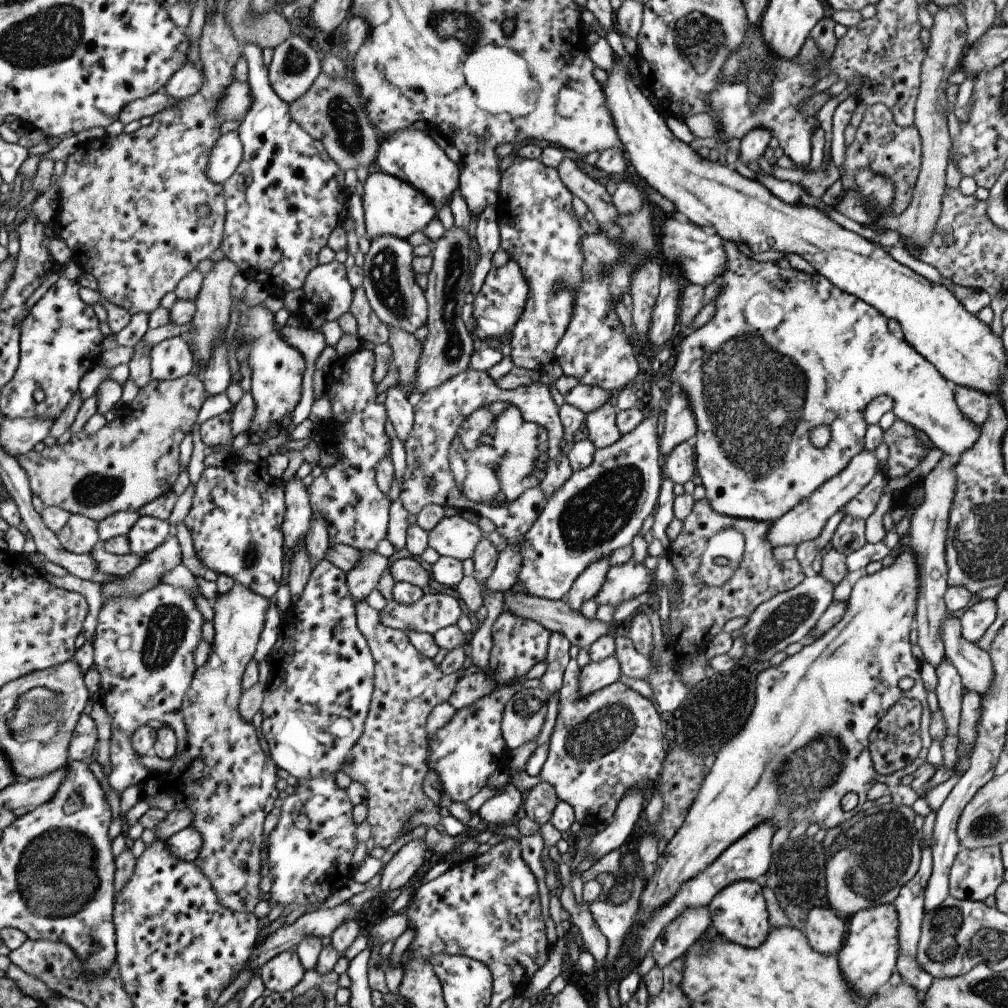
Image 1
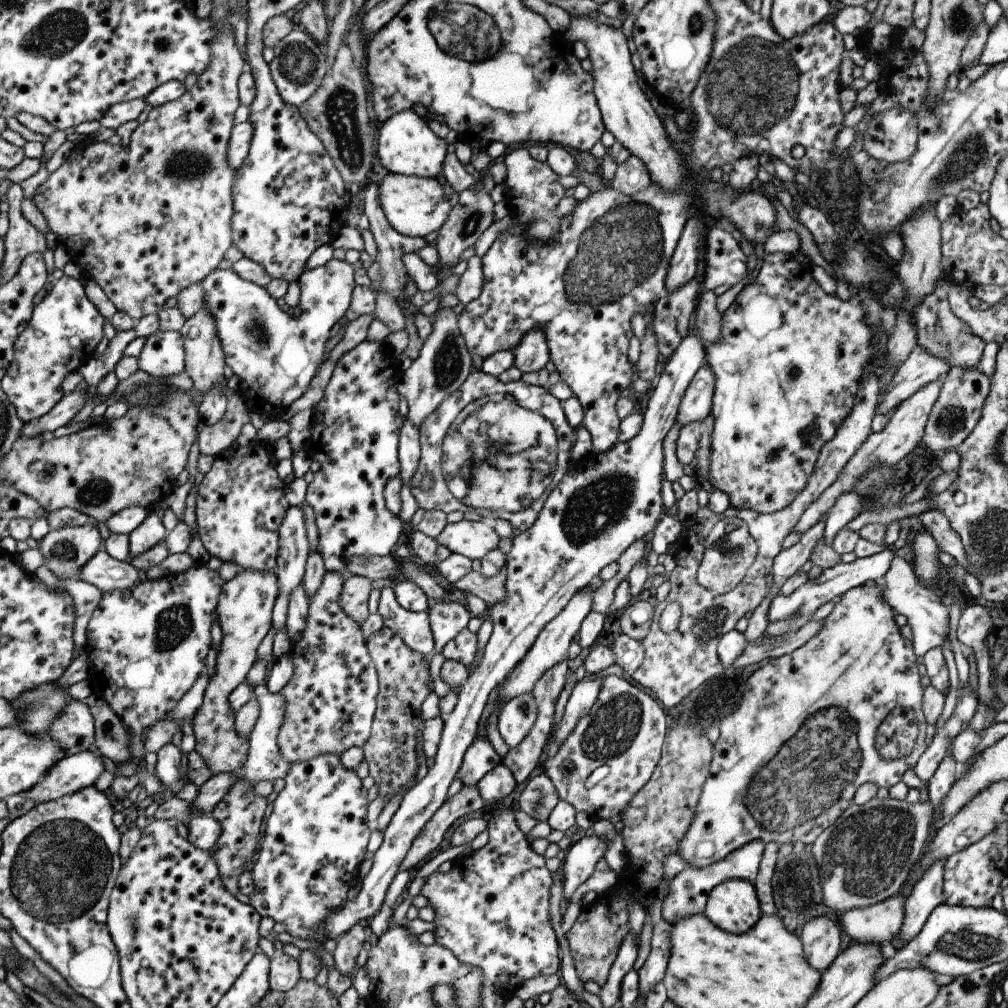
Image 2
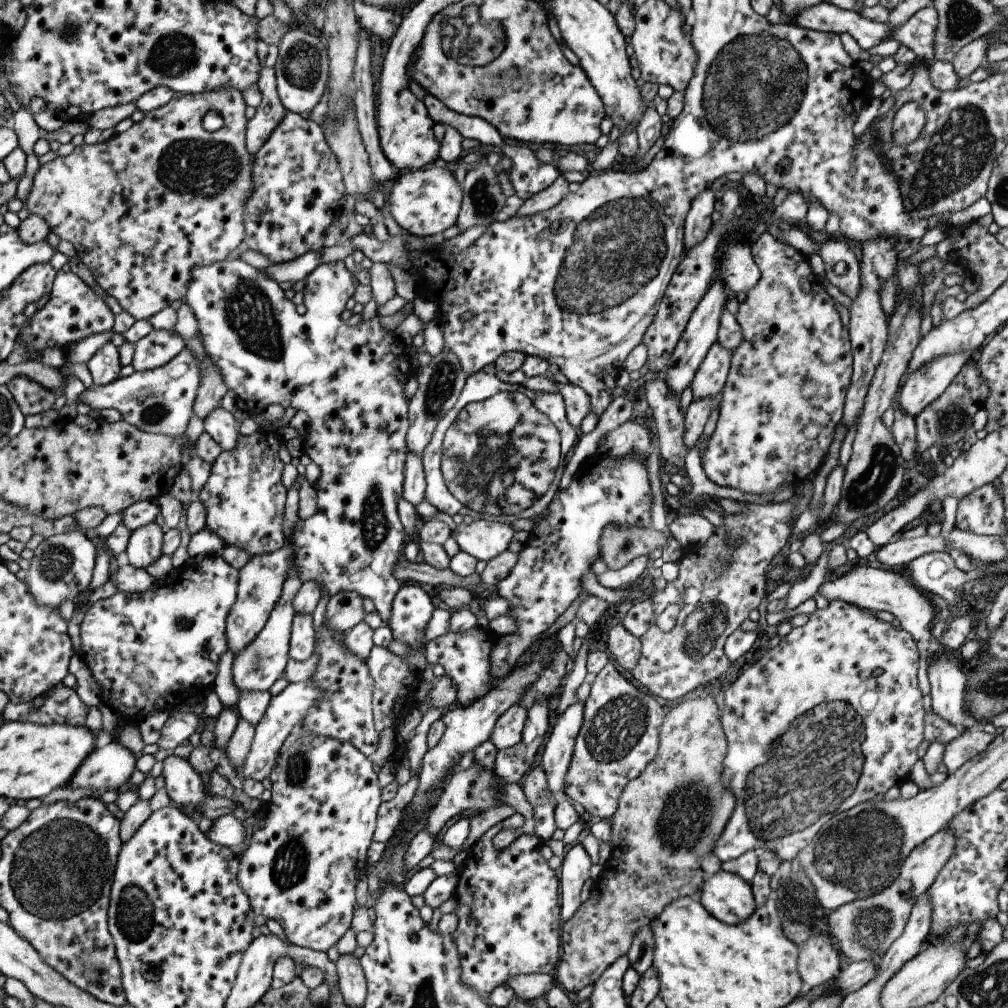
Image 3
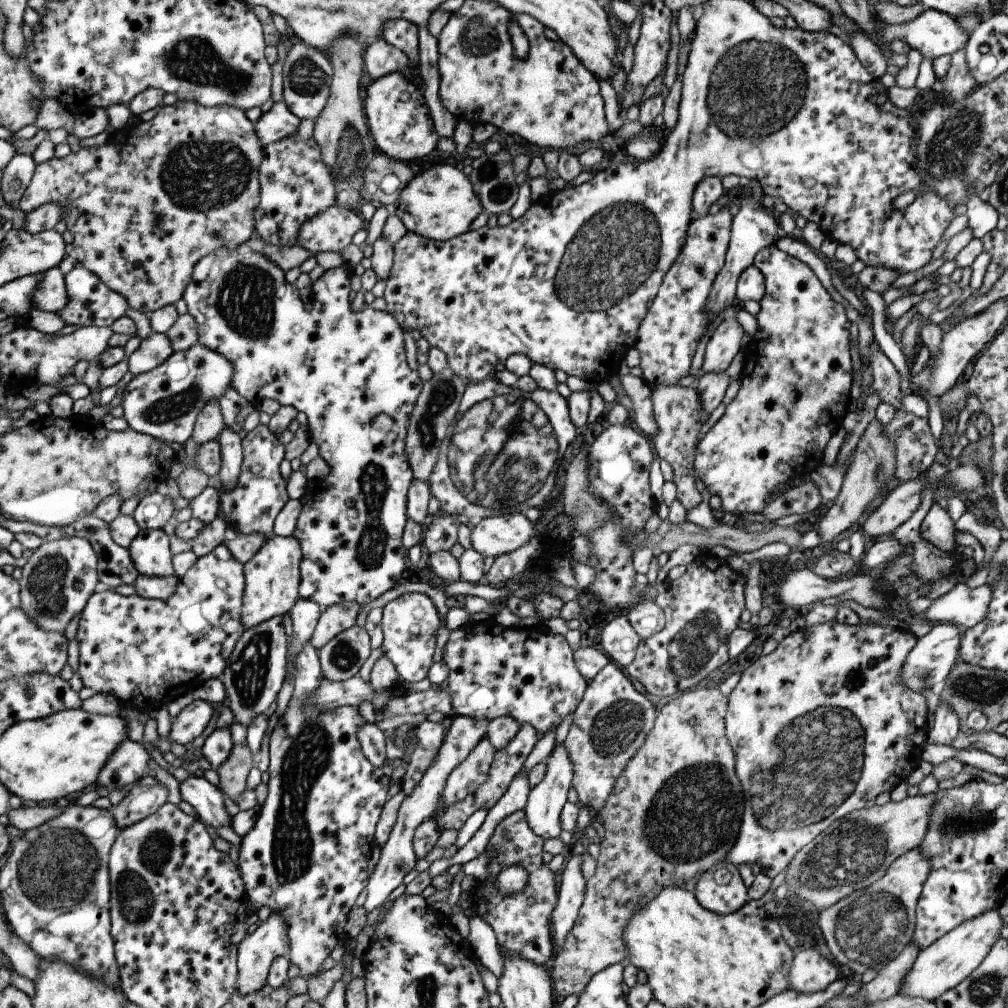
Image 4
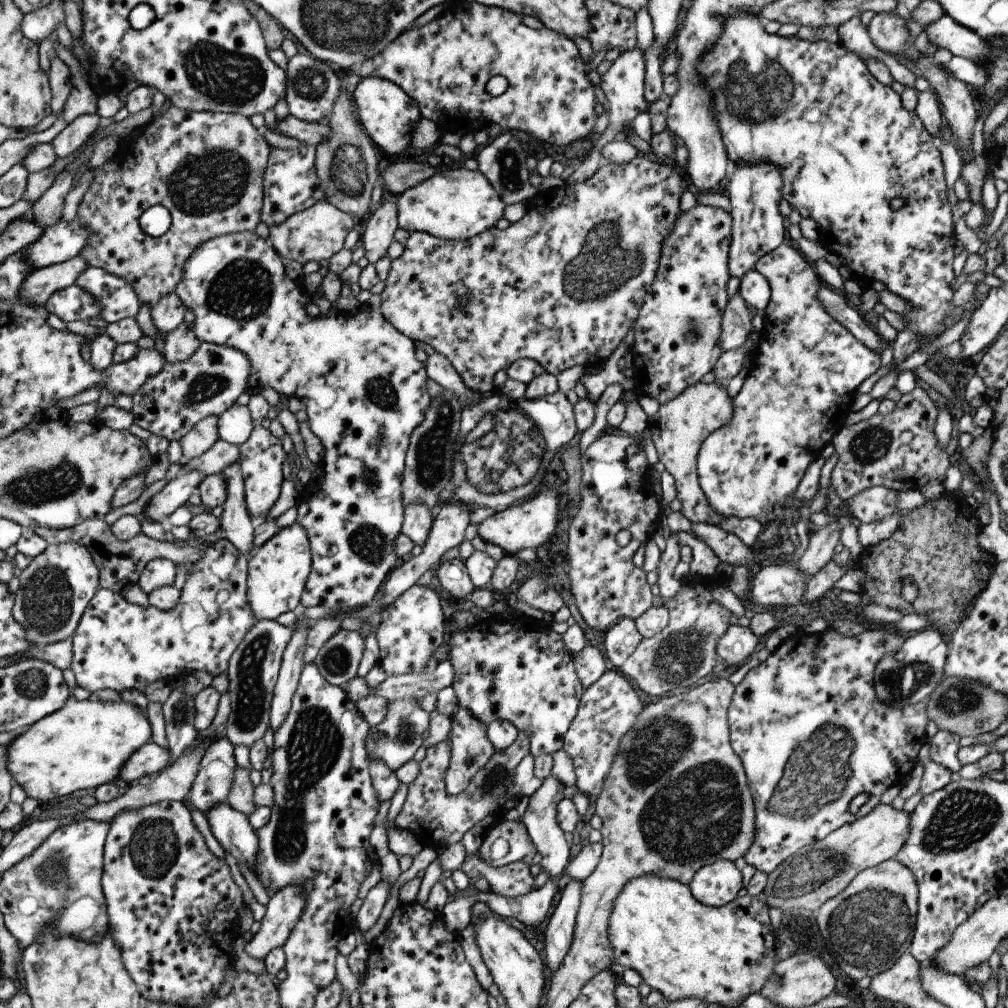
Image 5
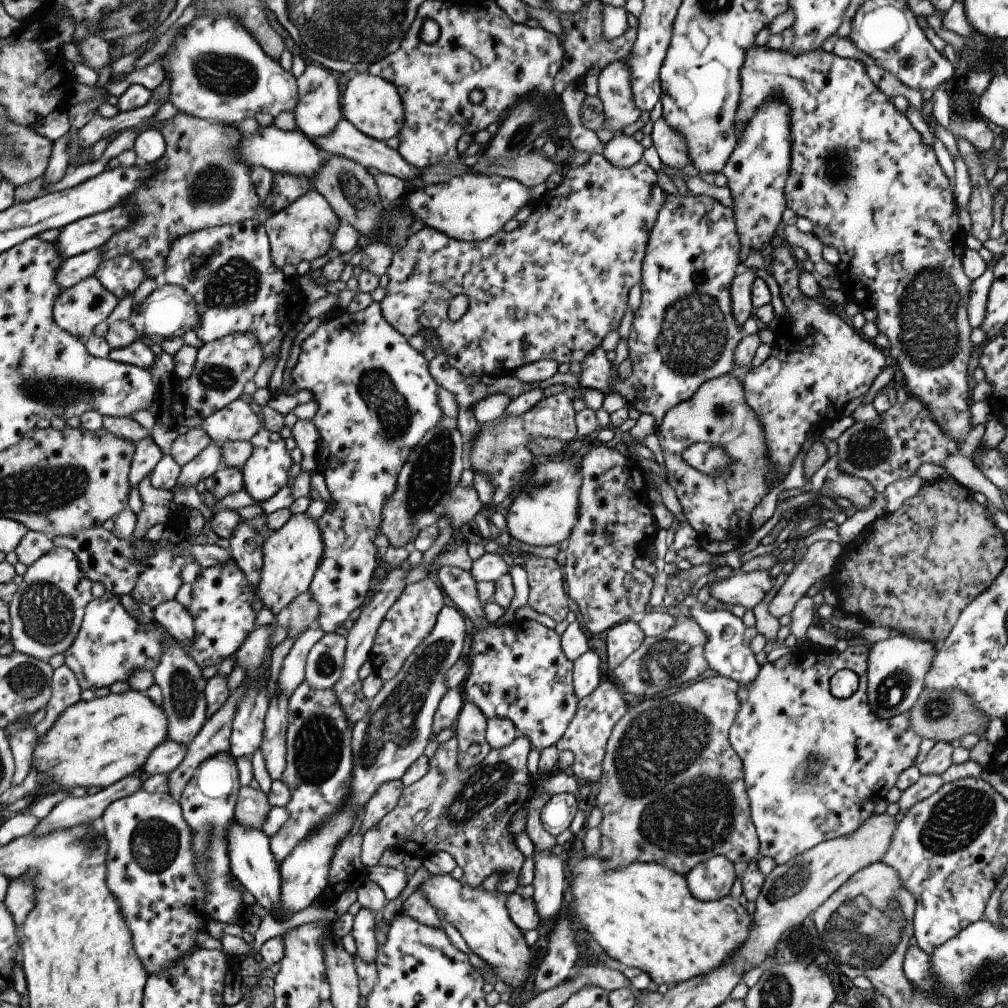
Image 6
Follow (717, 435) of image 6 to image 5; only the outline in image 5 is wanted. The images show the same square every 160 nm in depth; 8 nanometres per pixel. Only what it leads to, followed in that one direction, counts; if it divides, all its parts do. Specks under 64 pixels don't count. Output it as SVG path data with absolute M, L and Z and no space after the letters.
M697 381L684 388L671 400L658 404L658 410L652 418L647 419L646 428L656 450L658 461L663 464L674 478L676 499L681 504L680 511L692 524L717 524L720 517L707 504L707 499L699 488L696 477L696 454L705 437L716 428L727 424L732 413L732 399L727 397L725 386L705 384Z

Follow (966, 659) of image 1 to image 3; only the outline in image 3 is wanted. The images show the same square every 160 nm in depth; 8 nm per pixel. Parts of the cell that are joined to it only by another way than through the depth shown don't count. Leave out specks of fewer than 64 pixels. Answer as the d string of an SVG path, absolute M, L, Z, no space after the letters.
M855 562L843 571L834 574L828 582L823 582L817 588L817 594L828 602L843 600L845 604L874 612L885 611L893 615L904 632L907 632L917 646L919 658L917 660L916 680L921 696L929 694L929 679L927 678L927 662L925 654L937 628L931 626L935 616L931 601L907 580L903 574L895 574L891 570L873 568L868 562Z

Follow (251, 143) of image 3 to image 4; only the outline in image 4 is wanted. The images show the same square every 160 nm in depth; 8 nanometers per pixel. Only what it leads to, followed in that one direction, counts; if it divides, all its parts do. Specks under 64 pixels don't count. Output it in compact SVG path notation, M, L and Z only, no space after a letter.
M281 101L275 102L267 112L261 113L259 119L253 124L259 142L265 147L267 144L283 140L287 136L295 135L300 121Z

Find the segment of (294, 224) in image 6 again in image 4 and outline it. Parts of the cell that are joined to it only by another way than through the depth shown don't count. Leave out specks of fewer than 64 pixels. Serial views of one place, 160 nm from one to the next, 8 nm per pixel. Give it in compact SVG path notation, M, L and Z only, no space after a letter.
M329 206L299 226L295 245L311 252L340 252L350 244L351 238L366 222L351 209Z

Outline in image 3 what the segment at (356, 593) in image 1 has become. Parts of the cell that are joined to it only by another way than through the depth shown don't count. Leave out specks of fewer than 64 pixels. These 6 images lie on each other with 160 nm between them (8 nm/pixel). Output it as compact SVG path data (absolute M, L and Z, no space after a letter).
M337 592L330 596L323 618L323 626L333 632L350 630L363 621L363 606L361 596L355 592Z

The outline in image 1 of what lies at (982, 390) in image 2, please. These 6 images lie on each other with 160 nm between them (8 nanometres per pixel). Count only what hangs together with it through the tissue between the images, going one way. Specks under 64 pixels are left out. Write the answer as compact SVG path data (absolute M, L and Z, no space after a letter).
M954 386L953 400L959 408L959 412L968 420L973 422L973 425L979 427L987 420L987 412L989 412L988 395L964 388L963 386Z

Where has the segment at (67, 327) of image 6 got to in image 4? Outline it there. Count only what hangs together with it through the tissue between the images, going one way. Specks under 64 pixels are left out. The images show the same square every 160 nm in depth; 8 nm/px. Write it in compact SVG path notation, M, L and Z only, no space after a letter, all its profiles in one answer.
M57 267L43 273L43 282L37 286L31 302L38 310L53 314L59 314L59 310L65 308L67 292L65 292L63 276Z

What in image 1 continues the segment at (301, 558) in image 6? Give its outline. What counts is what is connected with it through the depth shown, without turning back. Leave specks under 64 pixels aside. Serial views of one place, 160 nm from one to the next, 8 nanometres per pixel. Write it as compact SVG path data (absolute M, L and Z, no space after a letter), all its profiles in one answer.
M235 583L225 592L217 595L212 604L213 643L210 644L210 654L203 666L196 668L189 689L180 705L183 724L185 724L185 750L183 754L173 757L173 764L167 770L169 776L175 776L175 788L179 792L143 792L142 800L147 800L150 808L159 808L163 812L184 808L193 814L191 825L203 838L201 850L193 864L201 870L201 874L209 880L211 890L215 892L219 904L231 912L251 912L257 902L261 901L262 893L258 890L260 869L259 855L264 854L263 820L267 813L278 804L275 782L277 770L269 756L259 746L257 732L250 722L241 720L237 712L238 700L241 696L240 681L245 666L252 660L259 634L263 628L265 612L269 599L251 592L243 584Z

